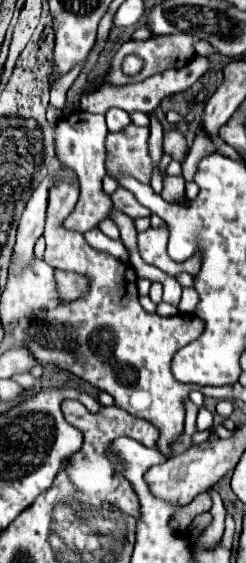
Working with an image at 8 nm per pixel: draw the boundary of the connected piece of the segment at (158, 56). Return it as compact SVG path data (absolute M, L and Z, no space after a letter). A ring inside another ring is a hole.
M191 34L156 35L150 40L129 40L123 43L112 60L112 70L106 82L122 86L146 80L154 74L164 72L168 66L182 68L194 58L194 39ZM128 54L138 54L144 60L144 68L136 76L126 76L122 72L122 60ZM170 58L170 64L168 64Z

